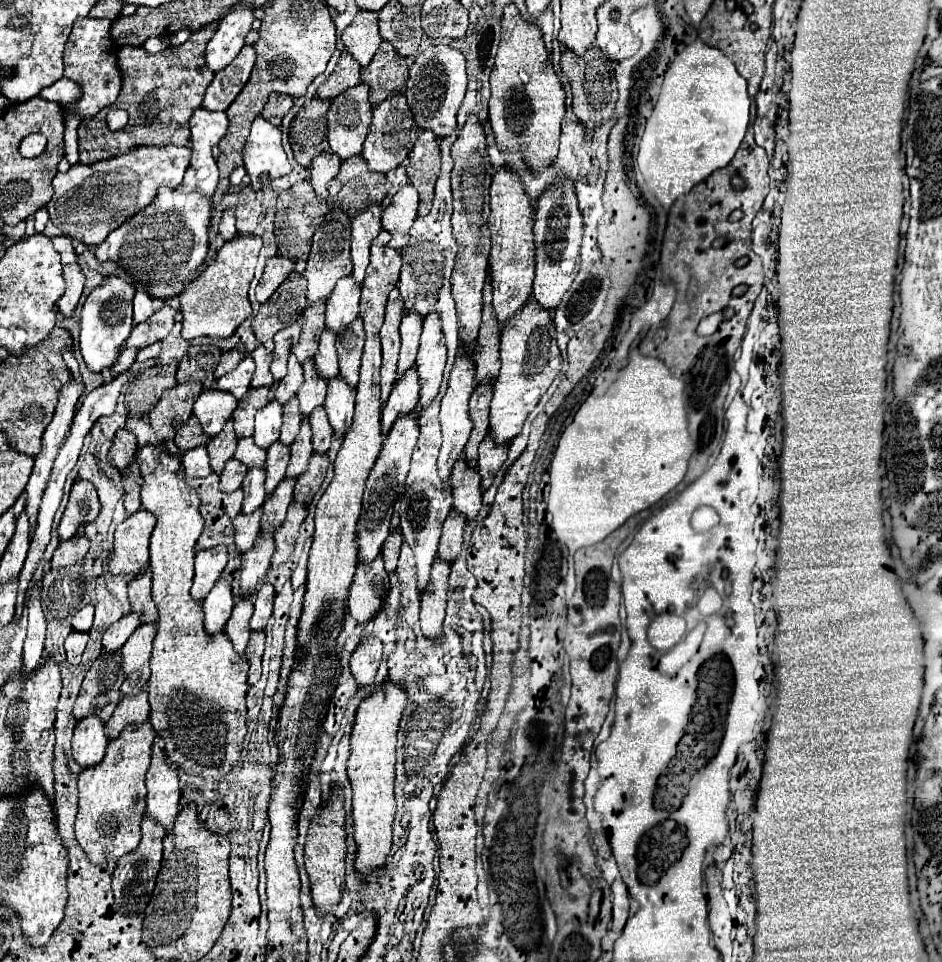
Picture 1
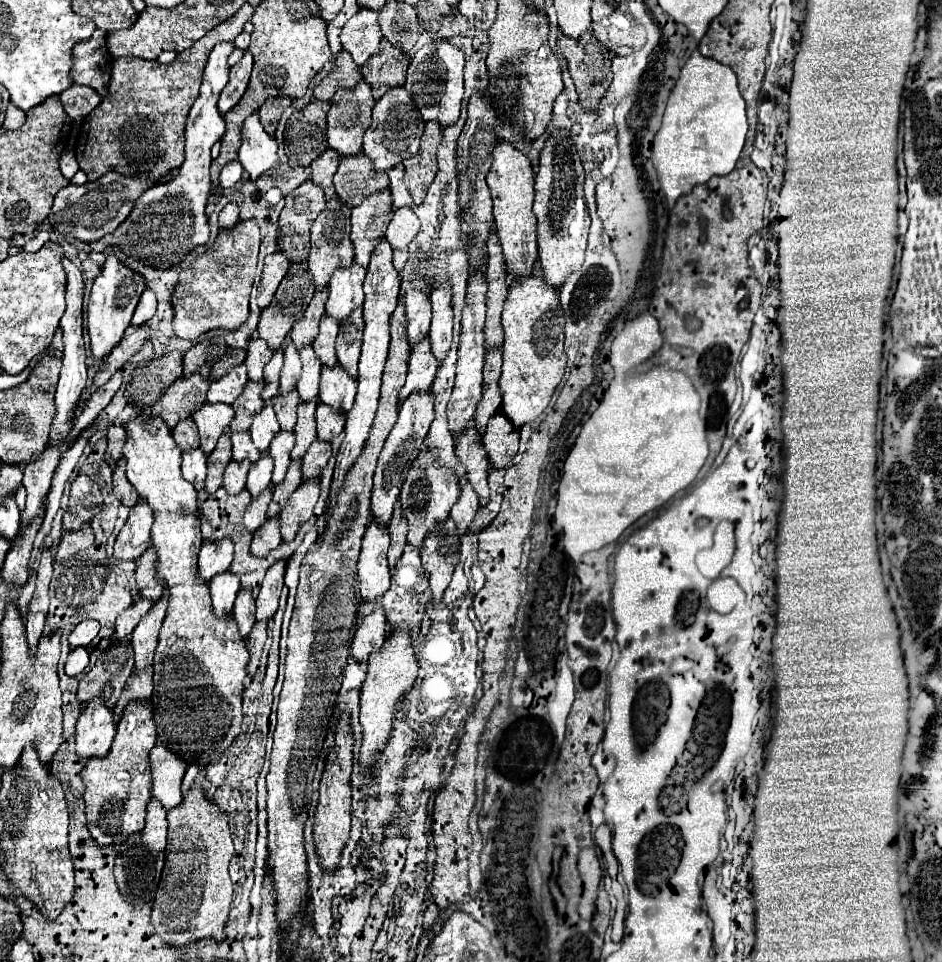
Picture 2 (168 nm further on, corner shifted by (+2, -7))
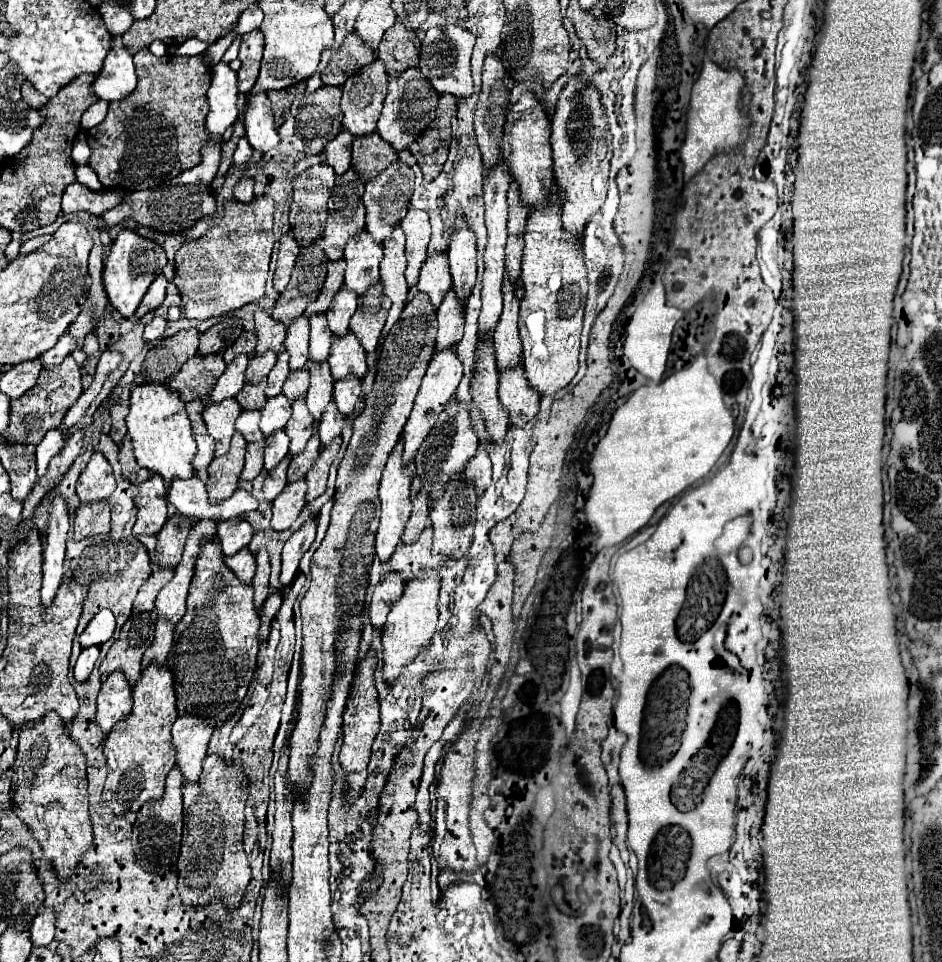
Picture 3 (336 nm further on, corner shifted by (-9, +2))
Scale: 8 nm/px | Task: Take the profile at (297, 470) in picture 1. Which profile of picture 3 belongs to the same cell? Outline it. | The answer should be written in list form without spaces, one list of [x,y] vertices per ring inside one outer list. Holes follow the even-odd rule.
[[[308,360],[306,370],[310,372],[310,388],[308,388],[308,394],[306,394],[306,402],[308,402],[310,414],[318,422],[320,414],[324,412],[324,406],[328,406],[328,402],[332,400],[334,378],[330,374],[328,362],[310,362]]]

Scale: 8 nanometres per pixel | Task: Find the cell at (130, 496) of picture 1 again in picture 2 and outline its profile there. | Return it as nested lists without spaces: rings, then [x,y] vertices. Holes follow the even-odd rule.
[[[123,457],[119,459],[119,463],[117,463],[115,471],[113,471],[113,493],[127,507],[135,507],[137,501],[139,501],[137,491],[133,491],[133,485],[125,477],[125,459]]]

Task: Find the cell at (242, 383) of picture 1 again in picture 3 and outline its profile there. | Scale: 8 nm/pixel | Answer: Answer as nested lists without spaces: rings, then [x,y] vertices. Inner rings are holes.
[[[244,354],[236,356],[234,362],[226,366],[224,374],[218,378],[218,382],[216,382],[214,390],[212,390],[212,396],[210,396],[212,402],[218,404],[218,402],[222,402],[226,398],[234,398],[242,390],[246,366],[248,366],[248,356],[244,356]]]

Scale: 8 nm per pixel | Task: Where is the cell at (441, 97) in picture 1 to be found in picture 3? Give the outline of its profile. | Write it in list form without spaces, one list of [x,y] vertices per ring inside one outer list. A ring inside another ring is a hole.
[[[442,24],[428,28],[422,40],[420,48],[420,70],[432,86],[438,90],[438,94],[452,94],[456,98],[468,98],[472,94],[472,74],[470,74],[470,56],[474,48],[474,34],[458,24]]]

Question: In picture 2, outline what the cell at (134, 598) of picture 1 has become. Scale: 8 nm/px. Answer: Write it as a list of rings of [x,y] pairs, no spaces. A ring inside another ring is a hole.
[[[149,547],[141,559],[137,559],[137,569],[135,569],[135,581],[141,597],[151,599],[157,603],[157,599],[163,595],[163,583],[153,575],[153,563],[155,563],[155,551]]]

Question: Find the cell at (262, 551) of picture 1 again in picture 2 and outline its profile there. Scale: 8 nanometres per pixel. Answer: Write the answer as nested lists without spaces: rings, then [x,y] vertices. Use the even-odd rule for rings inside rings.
[[[267,519],[257,533],[253,533],[253,541],[251,541],[251,555],[261,557],[267,555],[269,551],[273,551],[275,547],[279,547],[281,543],[281,533],[279,533],[279,523],[277,519]]]

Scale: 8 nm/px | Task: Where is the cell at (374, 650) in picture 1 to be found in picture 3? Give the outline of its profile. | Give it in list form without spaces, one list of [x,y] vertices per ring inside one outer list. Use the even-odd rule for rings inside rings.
[[[388,572],[376,584],[372,600],[370,600],[370,610],[368,610],[368,616],[370,616],[374,628],[382,630],[384,618],[386,618],[388,610],[392,608],[392,602],[396,602],[396,598],[400,598],[402,590],[404,590],[404,580],[398,572]]]

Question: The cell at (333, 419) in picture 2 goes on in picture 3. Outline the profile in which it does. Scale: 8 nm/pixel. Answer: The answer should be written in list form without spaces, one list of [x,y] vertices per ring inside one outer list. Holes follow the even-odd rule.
[[[354,374],[334,382],[334,402],[344,416],[350,416],[354,412],[354,406],[360,396],[360,384],[362,380]]]

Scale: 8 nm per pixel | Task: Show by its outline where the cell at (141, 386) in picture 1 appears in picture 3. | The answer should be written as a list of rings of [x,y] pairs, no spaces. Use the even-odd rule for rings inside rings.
[[[190,328],[180,330],[170,338],[158,340],[150,348],[142,364],[142,374],[146,382],[166,384],[164,380],[172,378],[180,370],[180,366],[198,352],[198,336],[200,332],[196,328]]]

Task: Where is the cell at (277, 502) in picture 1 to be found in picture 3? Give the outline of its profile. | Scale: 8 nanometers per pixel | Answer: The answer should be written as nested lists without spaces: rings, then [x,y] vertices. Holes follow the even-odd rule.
[[[314,432],[312,438],[308,440],[306,448],[292,458],[290,468],[288,468],[288,482],[294,482],[294,480],[300,480],[300,478],[306,476],[306,472],[308,472],[308,470],[312,468],[312,464],[316,462],[316,458],[318,458],[318,454],[320,454],[320,448],[322,448],[320,438],[318,438],[318,434]]]

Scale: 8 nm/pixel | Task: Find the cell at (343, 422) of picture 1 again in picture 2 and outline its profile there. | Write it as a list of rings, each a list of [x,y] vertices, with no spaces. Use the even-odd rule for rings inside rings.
[[[323,367],[321,371],[321,393],[319,401],[329,405],[337,413],[347,413],[357,395],[357,381],[349,379],[341,367]]]

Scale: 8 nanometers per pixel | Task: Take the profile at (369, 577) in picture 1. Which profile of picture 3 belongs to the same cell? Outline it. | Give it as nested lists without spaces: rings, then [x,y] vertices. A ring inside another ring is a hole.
[[[400,438],[398,444],[394,446],[394,450],[388,456],[388,464],[384,468],[384,476],[380,482],[380,500],[382,500],[382,518],[380,518],[380,526],[376,532],[376,554],[380,556],[382,562],[390,560],[390,556],[394,554],[396,546],[400,544],[400,536],[402,530],[410,518],[410,510],[412,510],[412,502],[410,502],[410,484],[412,484],[412,470],[406,466],[406,462],[402,460],[402,450],[404,450],[404,440]]]

